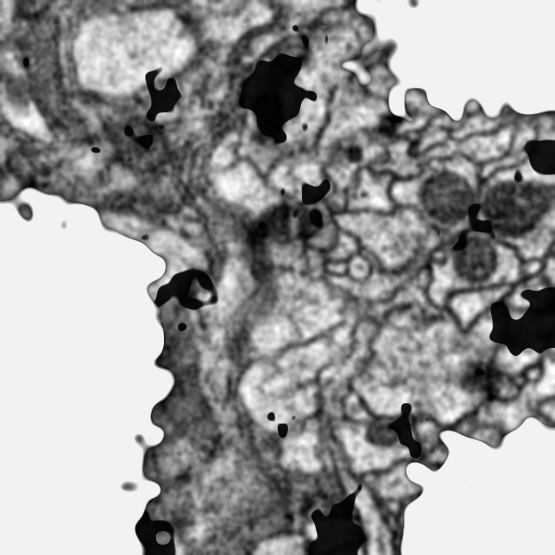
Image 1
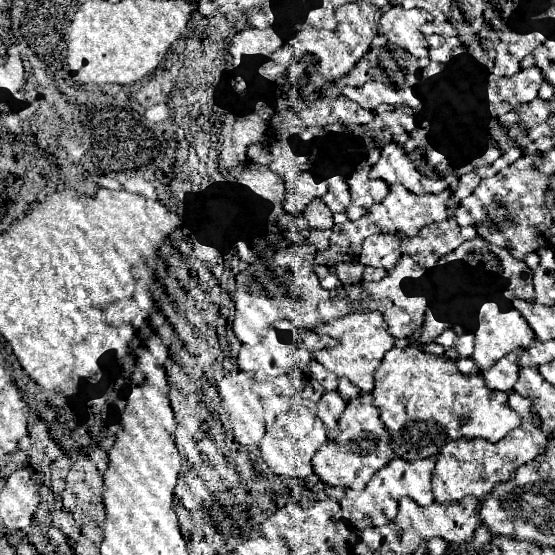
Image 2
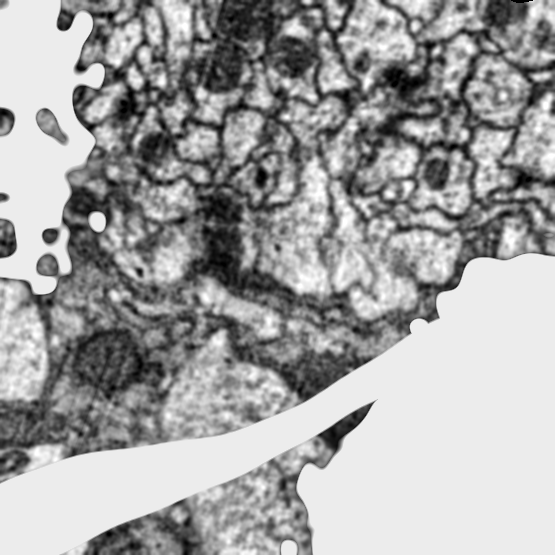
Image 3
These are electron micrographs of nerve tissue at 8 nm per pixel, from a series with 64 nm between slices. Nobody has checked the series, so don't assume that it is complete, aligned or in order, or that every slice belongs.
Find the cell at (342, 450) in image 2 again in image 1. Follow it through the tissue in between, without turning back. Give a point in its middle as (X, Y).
(369, 448)

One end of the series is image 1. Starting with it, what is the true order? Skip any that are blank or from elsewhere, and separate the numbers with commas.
1, 3, 2

